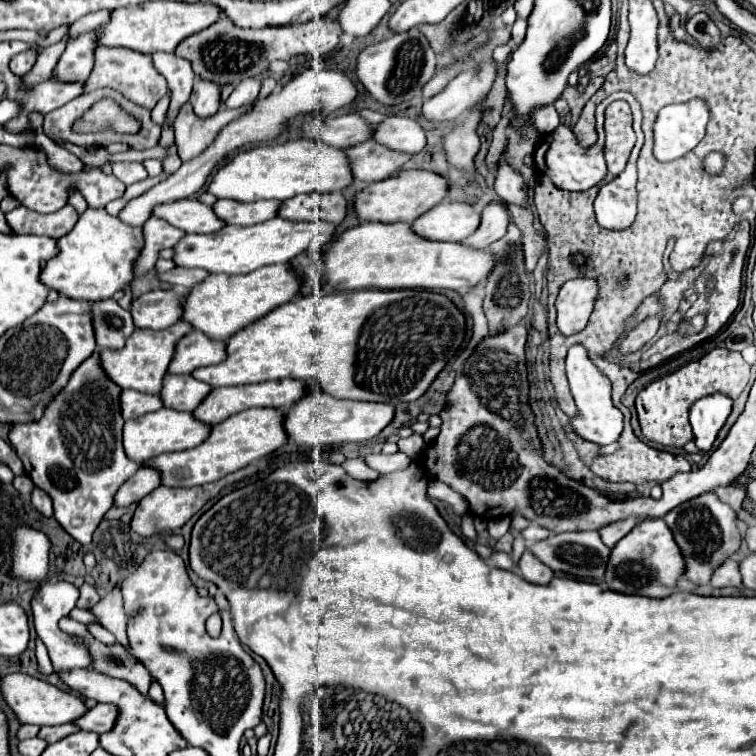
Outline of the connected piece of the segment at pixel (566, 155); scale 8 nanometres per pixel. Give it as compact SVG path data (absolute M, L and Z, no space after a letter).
M602 101L595 111L595 116L598 116L598 124L603 124L603 127L598 127L598 141L590 147L582 147L580 143L576 143L576 135L572 133L570 127L560 125L558 133L550 133L544 137L542 145L546 149L536 149L534 153L534 161L536 167L548 175L552 179L552 183L560 189L566 191L586 191L590 187L594 187L596 183L600 183L606 175L606 161L604 161L604 146L605 146L605 109L608 106L608 101Z

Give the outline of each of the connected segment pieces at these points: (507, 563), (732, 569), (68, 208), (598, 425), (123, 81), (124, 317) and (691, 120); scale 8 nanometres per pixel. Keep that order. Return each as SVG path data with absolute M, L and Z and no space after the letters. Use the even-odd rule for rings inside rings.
M494 553L494 555L488 559L488 563L494 565L494 567L500 567L500 569L508 569L508 571L516 567L514 561L512 561L512 557L506 555L506 553Z
M726 559L726 561L714 571L714 577L712 577L710 585L712 585L712 587L742 587L742 575L740 575L738 561Z
M64 205L60 211L56 213L48 213L48 215L40 215L30 211L28 207L18 207L10 213L6 213L8 225L16 231L16 233L32 233L32 235L46 235L52 239L60 239L66 233L72 231L72 227L78 221L78 213L74 215L74 207L72 205Z
M576 343L576 345L572 345L568 349L568 355L566 355L566 375L568 375L568 381L570 381L570 389L572 389L574 401L576 401L578 409L580 409L580 417L572 419L574 431L582 439L598 443L598 445L608 445L608 443L618 441L618 437L622 433L622 413L612 405L612 399L610 399L612 383L592 363L592 359L588 357L588 351L586 351L584 345Z
M100 47L96 53L96 63L94 69L88 77L90 85L86 85L86 91L98 89L98 87L112 87L122 91L130 101L142 105L142 107L154 107L168 91L166 79L154 69L152 57L144 53L136 53L132 49L124 47Z
M114 299L98 301L92 305L96 343L100 349L122 349L126 339L134 333L136 325L130 311L124 311Z
M704 99L664 107L654 123L654 155L658 161L674 161L692 151L704 137L710 109Z

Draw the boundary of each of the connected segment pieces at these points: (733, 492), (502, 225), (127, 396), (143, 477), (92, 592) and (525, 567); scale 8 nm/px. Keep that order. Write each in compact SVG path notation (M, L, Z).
M724 485L724 487L718 487L718 489L714 489L718 495L720 495L720 499L722 501L726 501L732 509L736 509L736 511L740 511L740 507L742 507L742 501L744 501L744 497L746 497L746 489L744 487L740 487L740 485Z
M490 201L482 209L482 223L476 233L472 233L464 243L474 245L478 249L488 249L494 241L502 239L506 235L506 227L510 223L508 207L504 201Z
M124 389L120 397L120 405L124 419L130 419L130 417L140 417L142 413L150 413L154 409L162 409L162 397L140 393L134 389Z
M142 465L128 481L126 485L122 485L122 489L116 493L114 497L114 505L120 505L120 507L126 507L134 501L140 501L142 497L146 497L148 493L152 493L156 487L162 485L162 479L160 479L160 471L148 467L148 465Z
M84 583L84 585L80 587L80 599L78 599L78 607L88 609L88 607L94 607L98 601L100 601L98 591L96 591L92 585Z
M530 551L522 553L522 557L518 561L518 569L526 581L538 583L538 585L548 585L554 577L554 571L550 567L546 567L538 557L534 557Z

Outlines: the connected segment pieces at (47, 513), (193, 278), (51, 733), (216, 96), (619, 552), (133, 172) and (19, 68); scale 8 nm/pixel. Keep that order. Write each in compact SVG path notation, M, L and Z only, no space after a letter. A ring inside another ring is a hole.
M34 487L34 489L32 489L32 505L34 505L44 517L52 517L52 515L54 515L50 495L44 493L40 487Z
M176 267L172 271L160 273L162 281L176 285L176 287L182 287L182 289L192 289L194 285L202 283L206 277L208 277L206 269L186 269L186 267Z
M66 723L66 725L58 725L58 727L42 727L40 733L38 733L38 737L44 739L44 741L48 741L48 743L56 743L56 741L60 741L60 739L76 733L76 731L78 731L78 725Z
M196 81L190 103L198 117L212 117L220 105L220 91L216 85L210 85L210 81Z
M646 519L638 523L626 537L622 537L610 553L606 569L606 585L612 591L636 593L644 597L668 597L676 581L684 577L686 563L670 527L664 519Z
M138 161L114 163L114 175L126 185L132 185L132 183L142 181L142 179L148 177L146 167L142 163L138 163Z
M20 53L20 55L14 55L12 57L12 61L10 61L10 71L14 73L14 75L26 75L32 67L34 67L34 63L36 63L36 53Z

